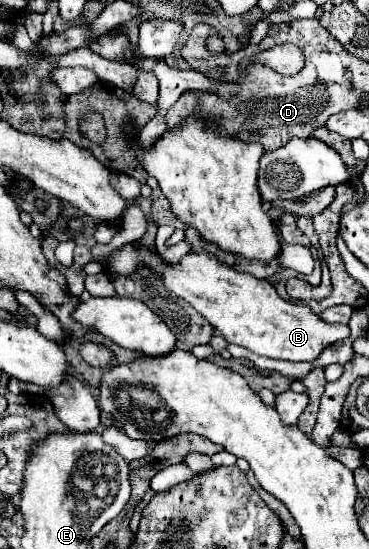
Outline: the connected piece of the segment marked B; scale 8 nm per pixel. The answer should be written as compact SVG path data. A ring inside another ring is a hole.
M129 243L99 261L109 265L113 273L121 275L129 275L141 263L153 267L161 275L165 287L187 303L191 303L217 329L217 333L225 337L225 341L269 359L283 359L295 363L315 361L323 349L349 337L347 325L329 325L307 305L281 299L267 279L257 279L247 273L239 273L229 265L219 263L207 253L187 253L181 263L171 265L167 261L157 259L151 249Z

